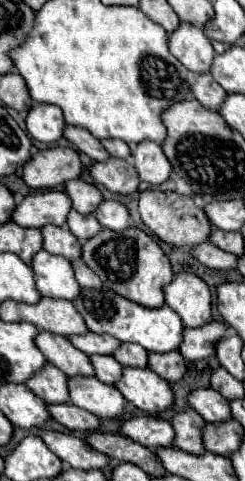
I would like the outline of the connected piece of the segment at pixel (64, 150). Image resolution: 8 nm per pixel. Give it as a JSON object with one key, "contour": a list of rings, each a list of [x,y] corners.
{"contour":[[[50,147],[34,151],[30,163],[22,167],[22,179],[32,189],[54,189],[70,179],[78,179],[82,171],[80,157],[70,147]]]}

